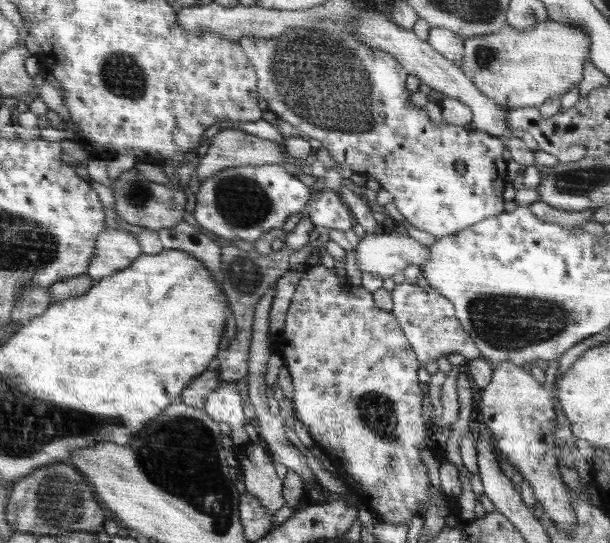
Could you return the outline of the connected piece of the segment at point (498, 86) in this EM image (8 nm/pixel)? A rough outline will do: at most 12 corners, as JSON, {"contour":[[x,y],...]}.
{"contour":[[548,19],[464,40],[460,70],[507,108],[583,79],[591,38]]}

